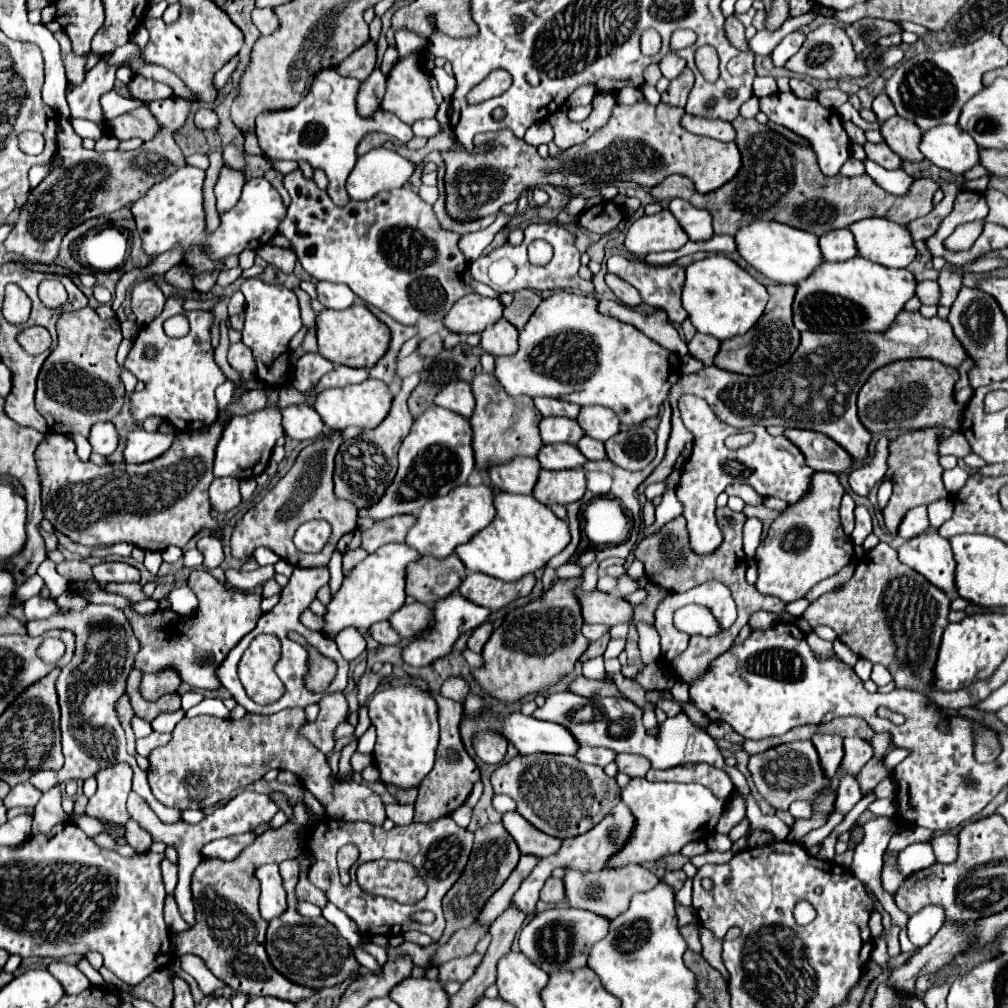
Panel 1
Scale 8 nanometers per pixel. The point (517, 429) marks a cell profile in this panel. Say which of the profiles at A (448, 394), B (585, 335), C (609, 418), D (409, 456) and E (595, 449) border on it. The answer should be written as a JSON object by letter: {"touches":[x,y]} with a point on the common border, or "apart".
{"A":{"touches":[473,399]},"B":{"touches":[507,392]},"C":"apart","D":{"touches":[471,442]},"E":"apart"}

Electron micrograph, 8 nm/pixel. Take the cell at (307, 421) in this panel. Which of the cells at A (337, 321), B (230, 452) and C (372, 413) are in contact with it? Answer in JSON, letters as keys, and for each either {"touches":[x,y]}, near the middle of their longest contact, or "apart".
{"A":"apart","B":{"touches":[281,423]},"C":{"touches":[319,415]}}

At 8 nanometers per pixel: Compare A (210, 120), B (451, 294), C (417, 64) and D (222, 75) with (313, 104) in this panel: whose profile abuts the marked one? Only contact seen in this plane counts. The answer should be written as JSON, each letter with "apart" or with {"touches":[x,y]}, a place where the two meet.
{"A":"apart","B":{"touches":[334,201]},"C":{"touches":[396,115]},"D":"apart"}

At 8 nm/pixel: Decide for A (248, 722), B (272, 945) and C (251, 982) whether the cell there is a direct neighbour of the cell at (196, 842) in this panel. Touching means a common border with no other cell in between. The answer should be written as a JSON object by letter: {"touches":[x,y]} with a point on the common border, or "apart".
{"A":{"touches":[237,791]},"B":"apart","C":{"touches":[191,892]}}

